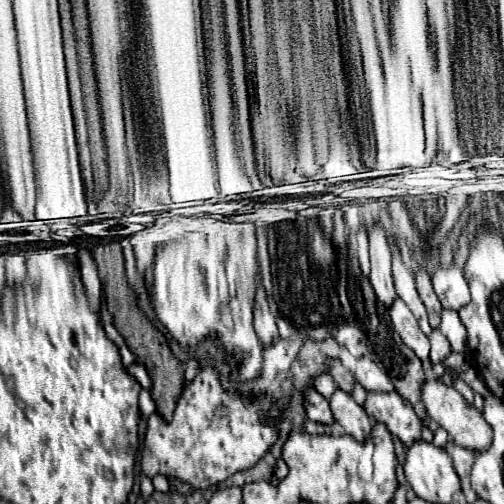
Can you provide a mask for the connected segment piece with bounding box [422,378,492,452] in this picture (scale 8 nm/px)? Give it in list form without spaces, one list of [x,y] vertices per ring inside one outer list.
[[[430,378],[430,380],[424,380],[422,384],[422,402],[428,410],[428,416],[440,424],[448,434],[450,438],[464,446],[464,448],[470,448],[474,452],[478,450],[486,450],[490,446],[490,440],[492,440],[492,428],[486,424],[486,420],[482,418],[482,414],[466,402],[466,398],[454,388],[454,386],[446,386],[440,378]]]

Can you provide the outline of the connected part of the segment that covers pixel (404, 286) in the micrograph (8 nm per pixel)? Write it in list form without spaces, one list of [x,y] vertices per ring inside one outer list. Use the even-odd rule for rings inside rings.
[[[396,244],[392,246],[392,274],[394,274],[394,286],[396,286],[396,292],[398,292],[398,298],[402,298],[404,304],[412,310],[412,314],[416,316],[422,332],[426,336],[430,336],[432,334],[432,326],[428,322],[428,314],[424,310],[424,304],[420,302],[420,296],[416,294],[414,274],[402,264],[400,250],[398,250]]]

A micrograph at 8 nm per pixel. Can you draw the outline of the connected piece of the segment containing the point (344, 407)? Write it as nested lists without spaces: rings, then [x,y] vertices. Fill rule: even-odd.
[[[336,390],[330,398],[330,408],[334,414],[334,420],[344,428],[346,434],[350,434],[356,440],[364,440],[372,430],[372,420],[364,412],[362,406],[358,406],[352,398],[352,394],[344,390]]]

